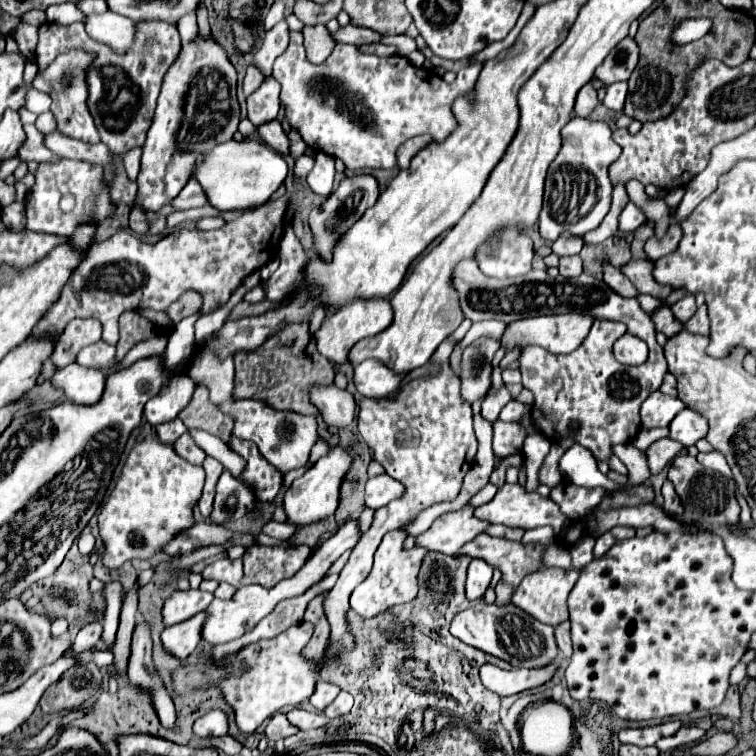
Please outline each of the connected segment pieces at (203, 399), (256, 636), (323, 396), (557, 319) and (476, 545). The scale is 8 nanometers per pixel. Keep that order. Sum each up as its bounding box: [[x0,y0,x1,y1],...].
[[179,386,233,442],[211,574,339,658],[311,386,357,428],[501,314,593,354],[459,534,545,588]]

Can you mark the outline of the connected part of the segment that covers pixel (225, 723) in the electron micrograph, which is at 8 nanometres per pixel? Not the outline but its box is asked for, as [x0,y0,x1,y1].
[193,710,229,738]

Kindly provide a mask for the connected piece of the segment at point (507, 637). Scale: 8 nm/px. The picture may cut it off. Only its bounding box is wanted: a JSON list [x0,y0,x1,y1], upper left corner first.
[449,602,573,668]

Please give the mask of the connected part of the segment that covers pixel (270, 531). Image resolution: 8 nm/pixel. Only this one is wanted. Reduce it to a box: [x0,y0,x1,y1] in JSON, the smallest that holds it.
[263,520,295,540]

